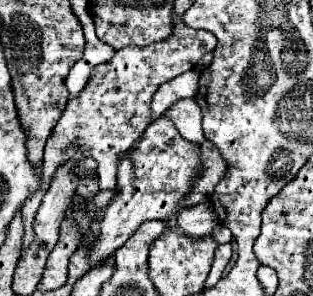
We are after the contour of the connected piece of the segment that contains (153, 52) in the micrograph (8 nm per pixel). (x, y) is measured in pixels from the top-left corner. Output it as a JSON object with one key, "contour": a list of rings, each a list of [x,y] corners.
{"contour":[[[178,20],[178,28],[174,28],[174,36],[162,44],[150,44],[146,48],[122,48],[118,50],[112,60],[100,64],[94,68],[86,88],[80,92],[78,98],[68,100],[66,110],[62,112],[62,118],[54,126],[54,132],[50,134],[46,148],[44,148],[44,164],[46,164],[46,184],[42,186],[42,192],[36,192],[22,208],[22,222],[24,222],[24,236],[22,236],[22,248],[20,254],[26,254],[30,244],[34,242],[34,216],[40,206],[40,200],[50,184],[50,178],[54,174],[54,168],[68,158],[94,158],[98,162],[98,178],[100,178],[100,190],[114,190],[116,188],[116,166],[126,154],[134,142],[140,138],[140,134],[146,130],[146,126],[152,122],[150,118],[150,102],[154,92],[160,84],[166,80],[172,80],[174,76],[180,76],[182,72],[192,70],[198,60],[216,48],[216,36],[206,30],[192,30],[182,20]]]}

